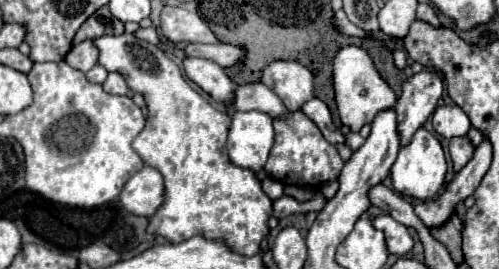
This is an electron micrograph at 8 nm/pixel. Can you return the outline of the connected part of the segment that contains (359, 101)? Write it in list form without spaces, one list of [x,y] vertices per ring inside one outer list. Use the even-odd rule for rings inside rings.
[[[346,46],[336,54],[334,58],[334,94],[336,94],[336,106],[338,106],[340,120],[352,132],[360,132],[364,124],[374,122],[378,112],[392,110],[396,106],[394,92],[380,78],[370,56],[358,46]]]

